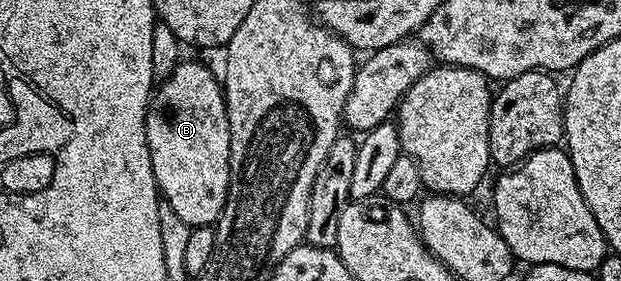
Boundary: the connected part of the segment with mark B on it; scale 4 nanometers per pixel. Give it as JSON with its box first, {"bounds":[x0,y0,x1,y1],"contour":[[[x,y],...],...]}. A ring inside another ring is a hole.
{"bounds":[146,60,230,226],"contour":[[[181,60],[174,68],[174,72],[170,72],[170,76],[159,83],[148,108],[146,140],[150,148],[150,160],[152,161],[156,189],[159,190],[161,199],[168,202],[170,208],[174,208],[174,212],[178,212],[179,218],[186,220],[188,226],[212,226],[219,219],[221,212],[224,211],[224,205],[228,199],[228,185],[230,184],[230,120],[228,119],[228,106],[224,102],[224,88],[221,79],[217,75],[216,78],[212,75],[210,67],[203,66],[200,62]]]}

